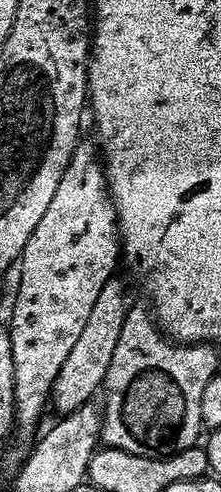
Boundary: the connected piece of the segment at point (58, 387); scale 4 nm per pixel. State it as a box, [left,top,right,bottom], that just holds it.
[50,279,130,414]

